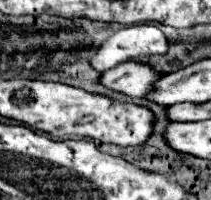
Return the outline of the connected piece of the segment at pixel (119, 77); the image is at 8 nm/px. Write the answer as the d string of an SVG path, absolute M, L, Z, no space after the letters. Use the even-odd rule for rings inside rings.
M122 62L114 66L114 70L106 70L100 74L98 82L114 92L120 92L124 96L142 98L152 90L152 84L162 74L152 70L148 64L138 62Z

